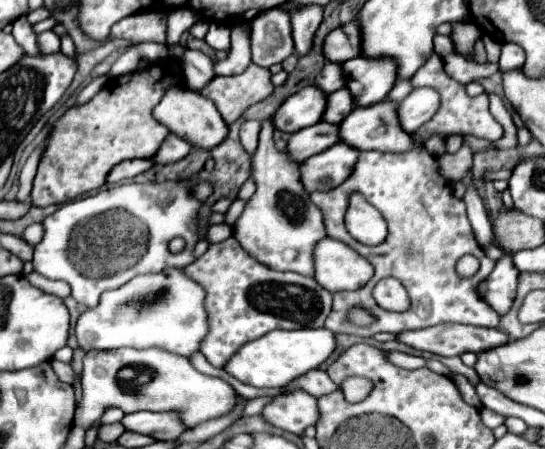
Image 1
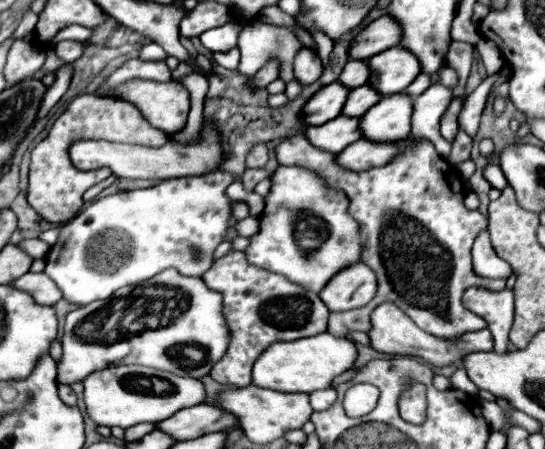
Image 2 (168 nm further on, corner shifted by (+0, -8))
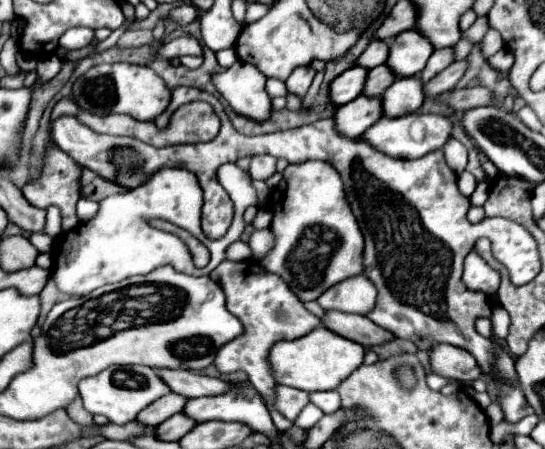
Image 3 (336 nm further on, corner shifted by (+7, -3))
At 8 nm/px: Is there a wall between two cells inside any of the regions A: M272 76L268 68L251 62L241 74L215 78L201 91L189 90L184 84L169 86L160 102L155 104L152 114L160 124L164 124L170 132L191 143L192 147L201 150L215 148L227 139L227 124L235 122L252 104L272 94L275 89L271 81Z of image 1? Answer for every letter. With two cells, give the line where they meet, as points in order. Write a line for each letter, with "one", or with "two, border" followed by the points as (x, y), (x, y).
A: two, border (201, 91), (213, 103), (227, 123)

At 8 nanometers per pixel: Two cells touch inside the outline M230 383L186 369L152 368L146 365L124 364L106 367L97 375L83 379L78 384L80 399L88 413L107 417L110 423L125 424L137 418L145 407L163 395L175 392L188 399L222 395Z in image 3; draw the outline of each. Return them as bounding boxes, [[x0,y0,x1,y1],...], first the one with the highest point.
[[78,364,170,424],[154,367,230,399]]

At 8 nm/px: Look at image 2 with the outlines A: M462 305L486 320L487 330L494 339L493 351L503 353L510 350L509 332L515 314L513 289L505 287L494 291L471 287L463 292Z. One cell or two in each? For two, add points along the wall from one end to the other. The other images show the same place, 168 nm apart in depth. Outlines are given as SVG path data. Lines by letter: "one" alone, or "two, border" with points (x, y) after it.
A: one

